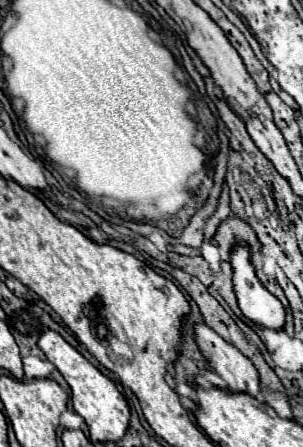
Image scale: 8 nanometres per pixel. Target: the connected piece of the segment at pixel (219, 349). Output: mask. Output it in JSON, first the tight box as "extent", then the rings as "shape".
{"extent":[193,323,259,397],"shape":[[[195,323],[193,333],[201,355],[231,391],[245,391],[253,397],[259,393],[259,375],[253,363],[237,347],[223,341],[205,323]]]}

